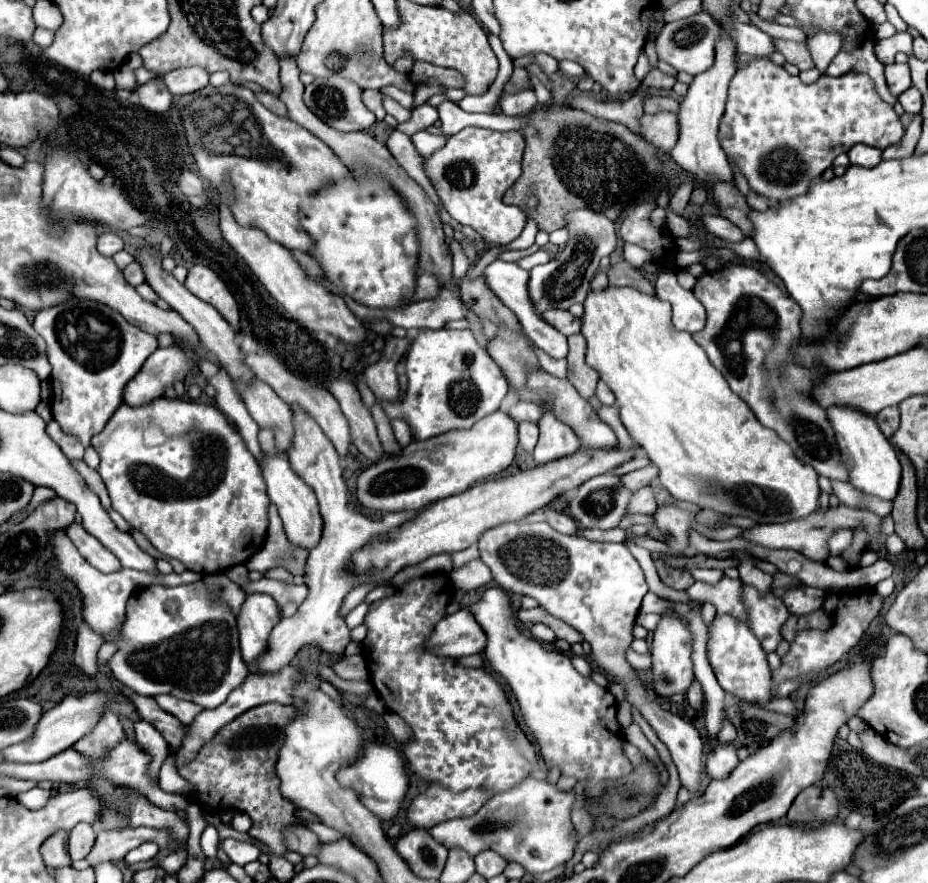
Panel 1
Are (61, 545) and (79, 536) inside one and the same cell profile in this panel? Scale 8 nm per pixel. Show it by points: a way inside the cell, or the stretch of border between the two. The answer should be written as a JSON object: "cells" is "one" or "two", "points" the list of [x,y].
{"cells":"two","points":[[65,530],[70,541],[72,541],[76,549],[82,554],[82,557],[92,567],[105,574],[119,571],[122,568]]}

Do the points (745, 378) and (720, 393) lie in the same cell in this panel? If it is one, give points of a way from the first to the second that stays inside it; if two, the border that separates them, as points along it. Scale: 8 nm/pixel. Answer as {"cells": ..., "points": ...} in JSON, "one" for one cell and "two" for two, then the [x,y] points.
{"cells":"two","points":[[692,334],[694,341],[706,352],[710,363],[722,373],[732,391],[750,406],[758,421],[764,427],[773,429],[789,445]]}

